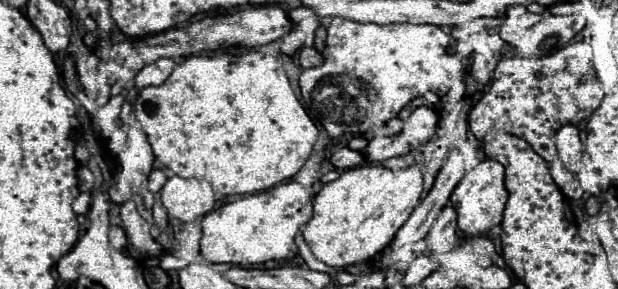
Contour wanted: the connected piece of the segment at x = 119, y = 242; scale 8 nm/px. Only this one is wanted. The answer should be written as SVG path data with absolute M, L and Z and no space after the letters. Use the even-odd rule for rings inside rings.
M112 226L110 228L110 244L114 248L124 248L126 246L126 234L122 226Z

